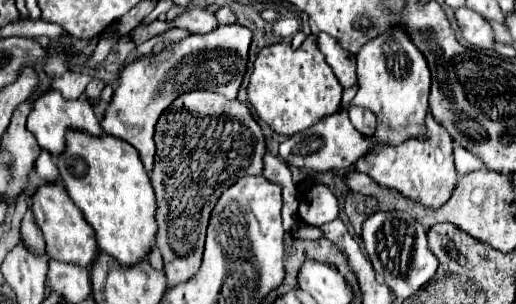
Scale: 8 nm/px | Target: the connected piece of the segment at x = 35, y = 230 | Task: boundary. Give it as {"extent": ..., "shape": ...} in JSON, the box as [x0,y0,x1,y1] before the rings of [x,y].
{"extent":[22,206,44,254],"shape":[[[28,206],[26,210],[26,216],[22,218],[22,238],[24,238],[24,244],[30,248],[30,250],[36,250],[40,254],[44,254],[44,238],[42,238],[42,232],[34,220],[34,214],[32,214],[32,208]]]}

